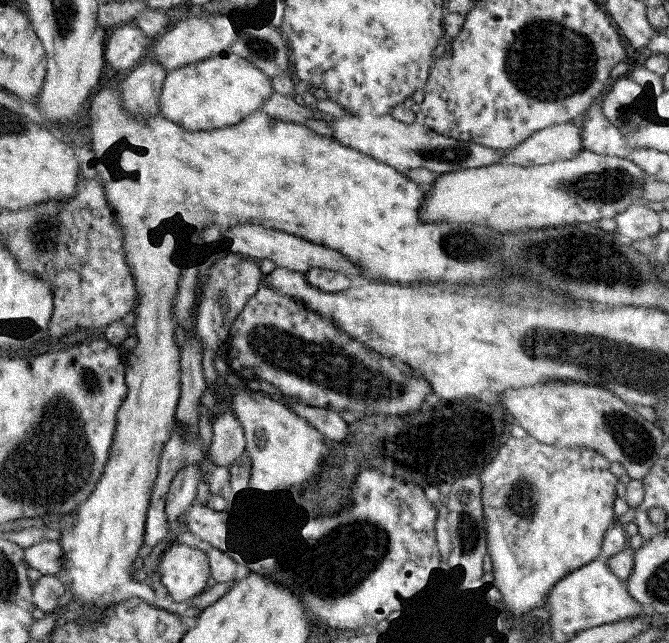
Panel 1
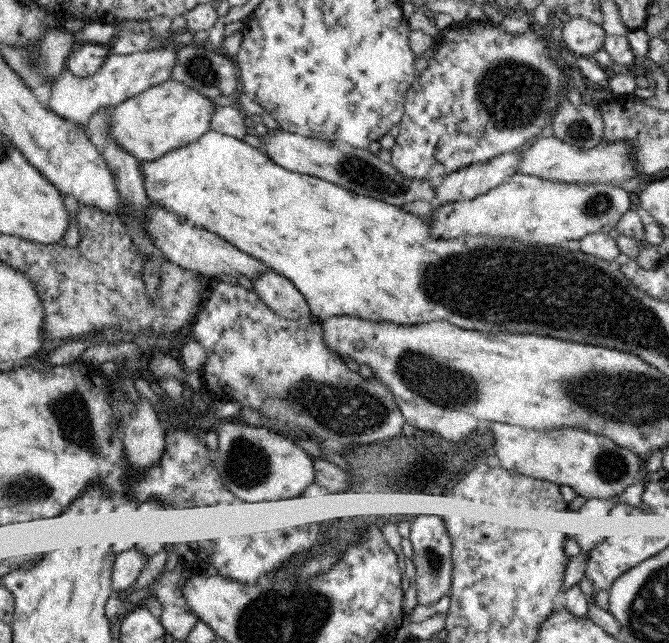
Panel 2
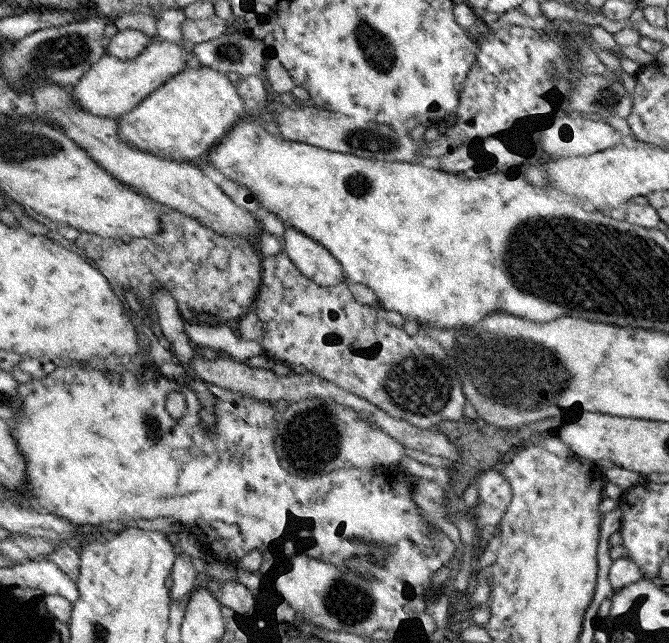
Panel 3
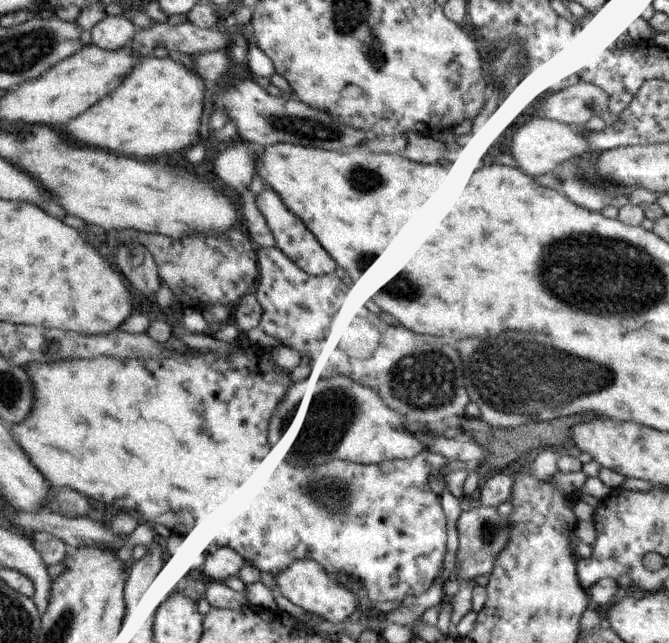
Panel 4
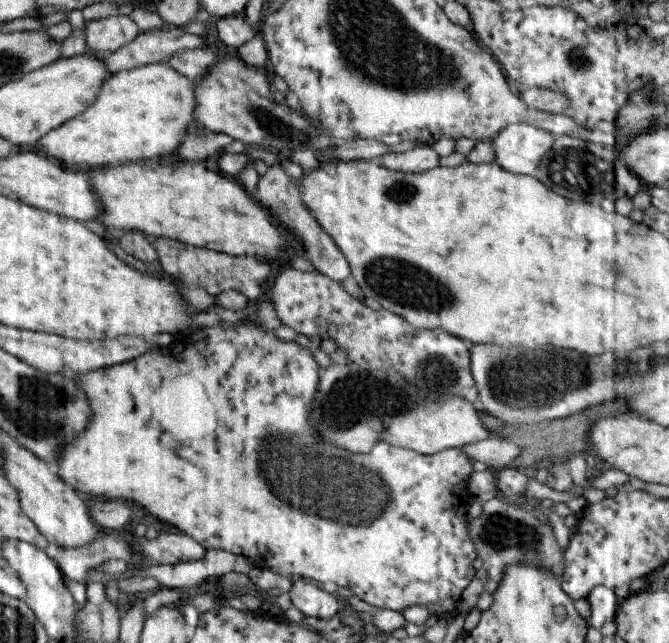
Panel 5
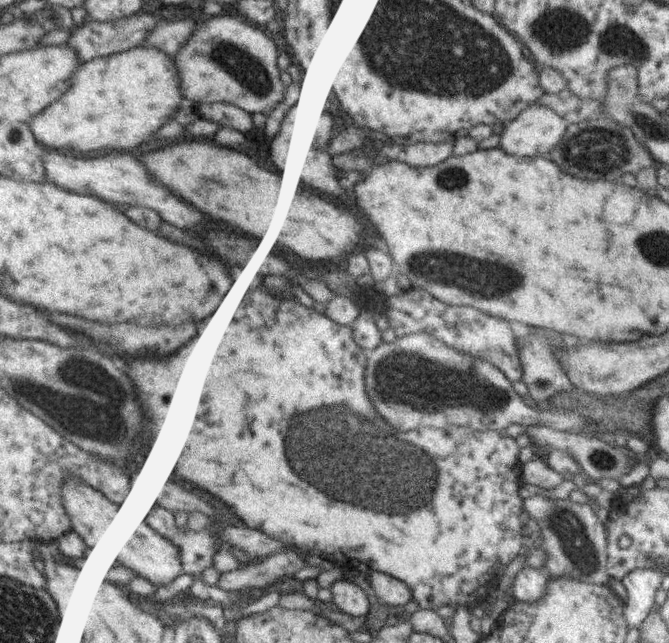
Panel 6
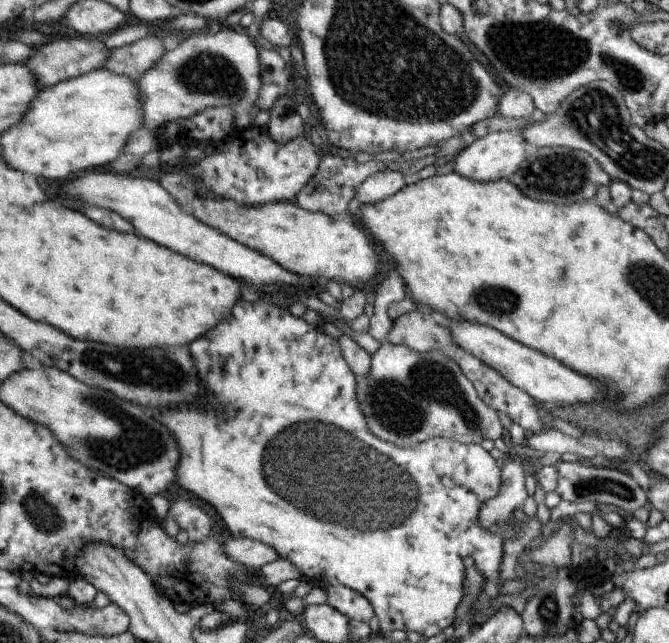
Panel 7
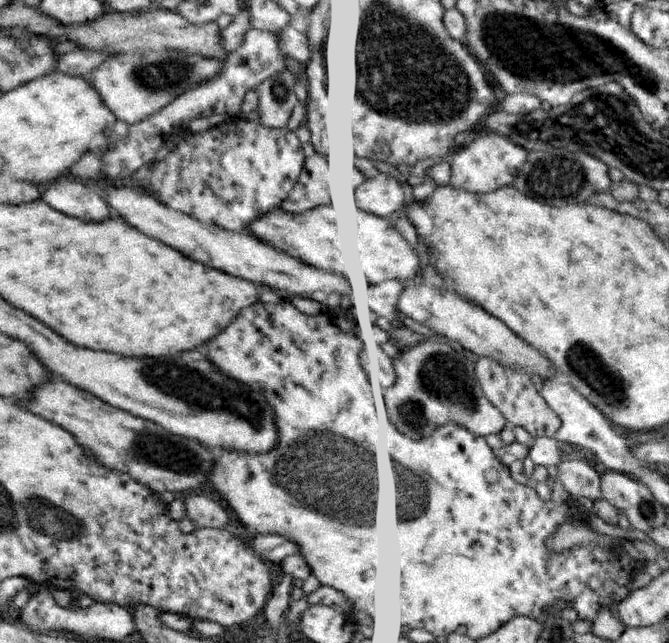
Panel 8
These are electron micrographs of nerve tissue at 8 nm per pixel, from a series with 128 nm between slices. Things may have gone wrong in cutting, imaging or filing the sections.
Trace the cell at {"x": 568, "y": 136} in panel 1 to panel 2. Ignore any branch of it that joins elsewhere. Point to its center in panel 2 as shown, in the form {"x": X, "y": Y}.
{"x": 469, "y": 182}

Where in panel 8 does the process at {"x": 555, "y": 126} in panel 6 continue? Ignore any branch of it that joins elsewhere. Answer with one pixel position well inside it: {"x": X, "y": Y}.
{"x": 487, "y": 163}

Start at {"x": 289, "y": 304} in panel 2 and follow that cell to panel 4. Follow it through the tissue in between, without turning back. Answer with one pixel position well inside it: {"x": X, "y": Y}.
{"x": 290, "y": 236}

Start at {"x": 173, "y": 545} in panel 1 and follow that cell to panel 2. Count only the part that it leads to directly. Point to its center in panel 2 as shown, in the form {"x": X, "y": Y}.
{"x": 143, "y": 637}

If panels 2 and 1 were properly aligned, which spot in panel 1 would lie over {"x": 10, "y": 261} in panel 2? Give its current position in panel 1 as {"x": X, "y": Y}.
{"x": 45, "y": 240}

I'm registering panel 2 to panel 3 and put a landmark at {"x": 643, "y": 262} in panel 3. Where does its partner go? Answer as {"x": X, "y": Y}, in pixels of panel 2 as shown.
{"x": 596, "y": 287}

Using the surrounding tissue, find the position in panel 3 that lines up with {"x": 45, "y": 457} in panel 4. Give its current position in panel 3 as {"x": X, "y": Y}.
{"x": 78, "y": 486}

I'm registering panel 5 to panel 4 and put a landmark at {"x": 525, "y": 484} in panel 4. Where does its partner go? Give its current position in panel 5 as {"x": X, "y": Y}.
{"x": 521, "y": 481}

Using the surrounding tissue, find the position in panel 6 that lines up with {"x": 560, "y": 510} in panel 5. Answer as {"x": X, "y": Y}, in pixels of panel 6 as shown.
{"x": 594, "y": 491}

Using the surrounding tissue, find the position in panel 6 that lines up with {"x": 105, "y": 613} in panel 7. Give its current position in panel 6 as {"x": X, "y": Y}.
{"x": 141, "y": 601}

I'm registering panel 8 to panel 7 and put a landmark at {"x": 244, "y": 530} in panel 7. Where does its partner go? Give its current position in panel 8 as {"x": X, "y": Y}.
{"x": 237, "y": 530}

